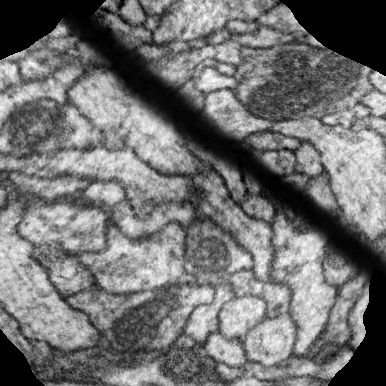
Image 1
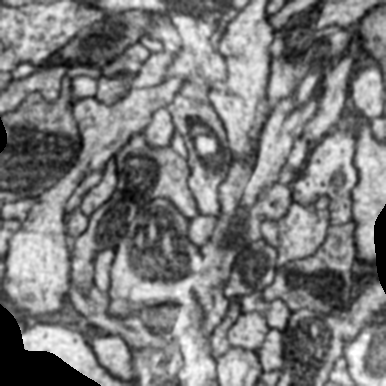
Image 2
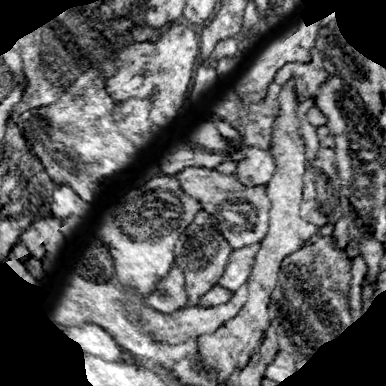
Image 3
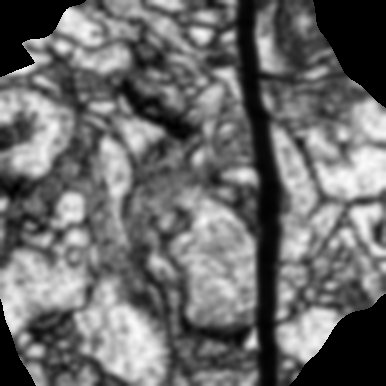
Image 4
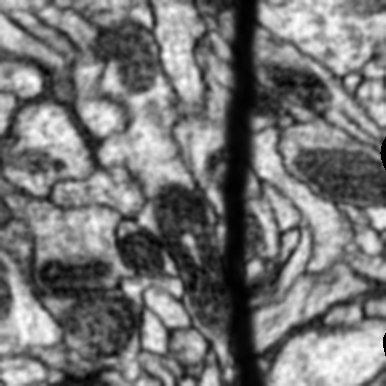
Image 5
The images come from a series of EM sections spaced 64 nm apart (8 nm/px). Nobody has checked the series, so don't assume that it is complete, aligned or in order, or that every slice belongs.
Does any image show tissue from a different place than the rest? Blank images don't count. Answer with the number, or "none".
4

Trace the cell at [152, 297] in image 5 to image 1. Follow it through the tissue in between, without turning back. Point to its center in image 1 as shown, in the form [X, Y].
[241, 316]

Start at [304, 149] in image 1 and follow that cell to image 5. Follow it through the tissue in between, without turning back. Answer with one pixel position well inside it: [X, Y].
[289, 241]

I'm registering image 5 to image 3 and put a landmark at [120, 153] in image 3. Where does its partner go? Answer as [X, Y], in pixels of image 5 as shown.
[100, 220]

